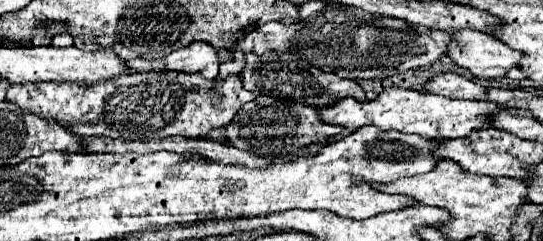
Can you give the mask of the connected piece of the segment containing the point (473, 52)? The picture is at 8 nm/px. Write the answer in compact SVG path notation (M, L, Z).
M457 30L453 38L457 38L457 42L449 46L451 60L479 78L505 76L511 68L519 66L519 60L525 56L489 32Z

